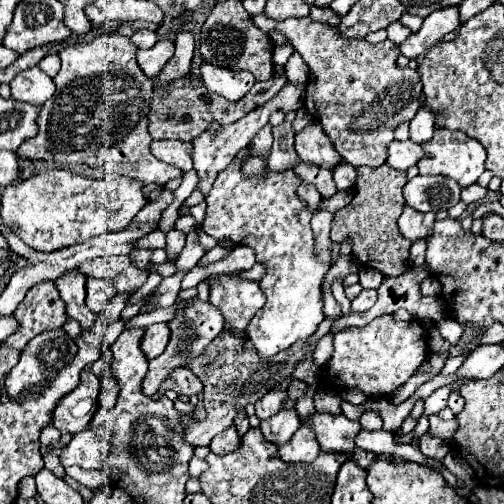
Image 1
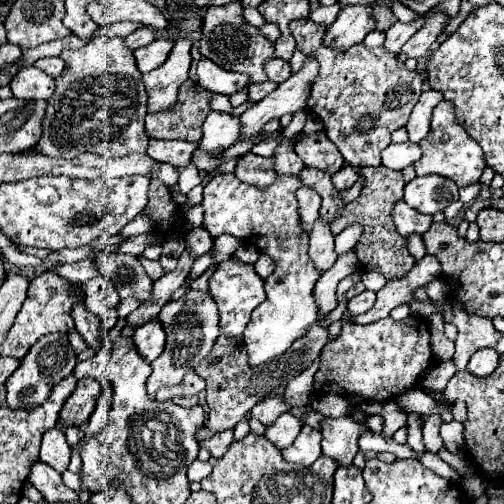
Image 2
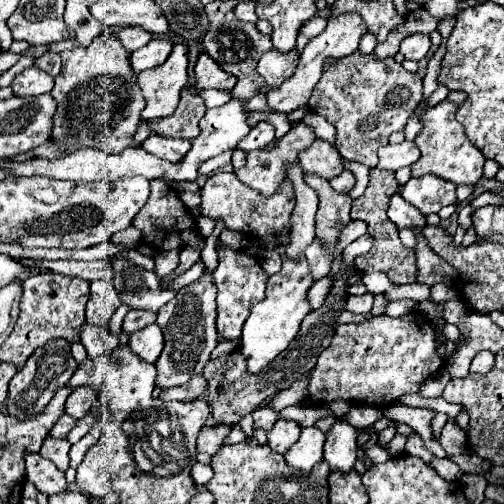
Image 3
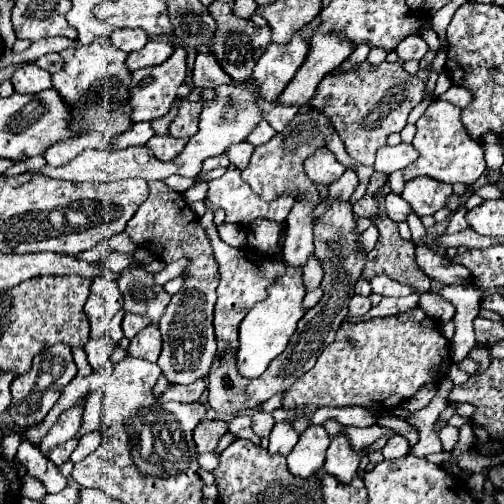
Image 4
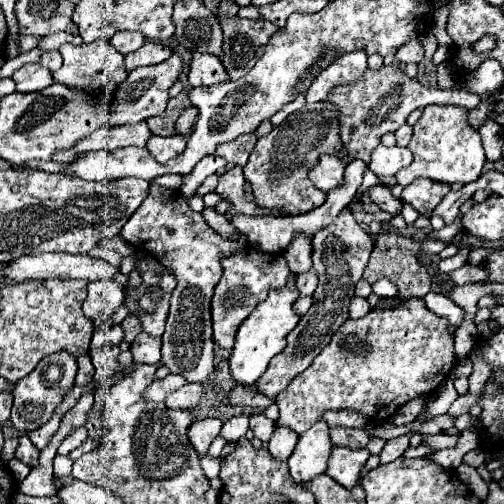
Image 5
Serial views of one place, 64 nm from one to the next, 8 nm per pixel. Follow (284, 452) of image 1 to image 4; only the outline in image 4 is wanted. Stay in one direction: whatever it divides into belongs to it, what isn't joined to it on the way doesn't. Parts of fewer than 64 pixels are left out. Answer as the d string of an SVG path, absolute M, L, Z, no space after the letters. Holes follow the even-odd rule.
M308 426L302 434L298 444L288 454L288 470L292 470L294 476L308 478L314 472L322 470L326 450L330 444L330 436L322 426Z

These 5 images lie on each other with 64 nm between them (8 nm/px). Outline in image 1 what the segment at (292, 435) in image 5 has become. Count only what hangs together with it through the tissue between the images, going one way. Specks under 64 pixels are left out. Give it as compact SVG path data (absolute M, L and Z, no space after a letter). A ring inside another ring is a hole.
M282 408L280 412L272 414L268 420L260 422L260 430L262 430L264 438L276 446L286 444L298 428L300 428L300 418L294 408L290 408L290 410Z

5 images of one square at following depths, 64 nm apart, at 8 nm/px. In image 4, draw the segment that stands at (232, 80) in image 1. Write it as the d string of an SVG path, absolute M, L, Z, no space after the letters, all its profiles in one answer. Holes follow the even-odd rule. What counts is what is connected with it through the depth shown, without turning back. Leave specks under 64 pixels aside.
M200 52L196 56L192 74L196 88L218 88L222 84L232 84L232 78L220 68L212 52Z

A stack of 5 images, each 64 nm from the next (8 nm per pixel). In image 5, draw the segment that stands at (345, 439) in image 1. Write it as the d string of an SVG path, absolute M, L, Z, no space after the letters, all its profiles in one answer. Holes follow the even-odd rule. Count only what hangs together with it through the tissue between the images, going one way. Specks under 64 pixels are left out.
M332 446L332 456L328 460L326 474L344 488L354 488L354 484L360 480L360 470L366 464L368 456L370 456L368 450L350 450L344 446Z

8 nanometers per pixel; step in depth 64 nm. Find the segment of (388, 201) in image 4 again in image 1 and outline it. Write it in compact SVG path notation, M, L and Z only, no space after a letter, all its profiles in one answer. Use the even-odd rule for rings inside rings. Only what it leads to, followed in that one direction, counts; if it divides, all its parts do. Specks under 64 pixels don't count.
M404 206L404 212L398 218L398 226L400 226L402 236L416 242L416 240L432 236L434 220L436 220L436 214L422 214L422 212L416 212L416 210Z

